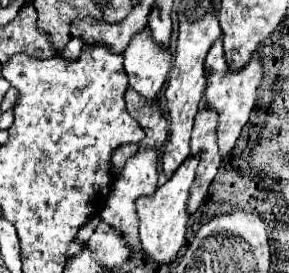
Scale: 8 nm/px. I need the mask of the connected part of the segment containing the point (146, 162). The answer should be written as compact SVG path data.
M139 149L125 165L121 175L113 183L113 193L109 193L109 201L105 201L105 207L101 209L101 219L117 229L121 233L123 241L131 247L131 257L141 251L139 235L137 235L137 213L135 213L135 203L139 197L149 197L157 189L157 149Z

